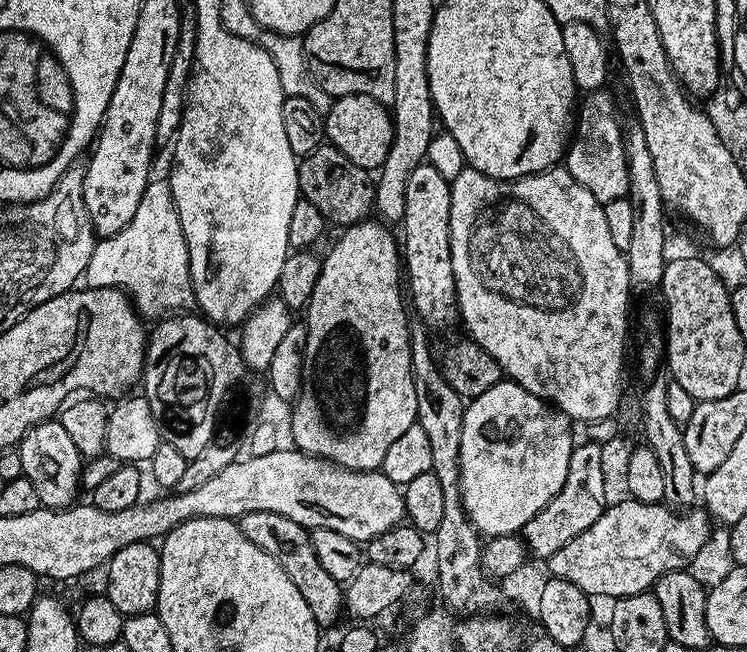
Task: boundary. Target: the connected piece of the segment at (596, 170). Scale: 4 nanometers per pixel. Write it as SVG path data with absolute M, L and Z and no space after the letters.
M608 90L587 93L579 101L574 135L566 153L566 167L601 204L609 204L628 195L628 163L624 153L624 128L616 117L616 104Z

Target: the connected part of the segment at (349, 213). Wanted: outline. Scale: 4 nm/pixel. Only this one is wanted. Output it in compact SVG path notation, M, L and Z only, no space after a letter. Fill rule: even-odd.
M321 146L303 157L298 164L298 182L301 197L314 202L325 221L332 223L333 220L339 226L347 226L358 224L373 215L376 189L369 169L354 166L354 162L350 162L350 158L346 158L346 154L337 148Z

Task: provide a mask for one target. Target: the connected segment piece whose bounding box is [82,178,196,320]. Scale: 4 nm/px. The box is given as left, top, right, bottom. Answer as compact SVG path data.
M149 179L146 190L142 194L142 202L138 202L138 211L130 218L132 228L122 226L118 234L97 239L96 249L90 254L90 262L82 277L83 283L90 288L118 288L127 292L133 307L145 319L157 319L159 316L175 312L188 312L195 307L196 295L193 294L192 275L189 270L190 254L186 246L186 238L182 234L182 222L178 218L178 210L174 206L172 191L167 179Z

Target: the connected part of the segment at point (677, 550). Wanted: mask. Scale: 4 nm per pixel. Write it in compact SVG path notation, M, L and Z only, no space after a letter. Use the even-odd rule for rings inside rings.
M637 500L610 505L578 538L566 542L546 561L551 575L572 582L589 598L633 596L647 592L662 574L689 567L714 528L707 511L673 510L668 504L643 504Z

